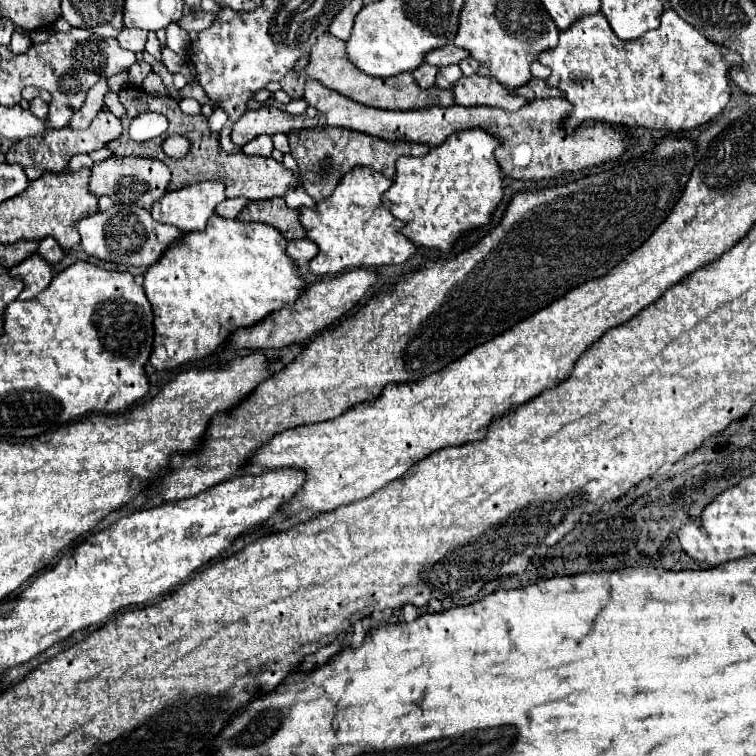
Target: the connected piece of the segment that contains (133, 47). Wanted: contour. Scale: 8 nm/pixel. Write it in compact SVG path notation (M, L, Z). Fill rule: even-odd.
M123 28L117 36L119 44L131 52L143 52L145 42L147 42L147 32L137 30L137 28Z

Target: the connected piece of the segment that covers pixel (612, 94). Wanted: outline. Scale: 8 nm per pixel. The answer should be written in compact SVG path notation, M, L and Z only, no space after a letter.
M667 8L661 16L661 26L655 30L655 32L647 32L643 34L641 38L635 38L635 40L619 40L613 32L611 32L611 26L607 24L605 16L599 12L599 14L591 14L591 16L581 16L577 18L567 30L561 30L559 32L559 44L555 48L549 48L545 52L539 54L539 62L547 68L551 68L551 76L547 78L547 86L557 86L561 92L565 92L565 98L573 104L573 110L567 114L565 118L565 130L567 132L573 132L579 124L583 124L585 120L597 120L597 122L609 122L609 124L625 124L625 126L645 126L645 128L665 128L665 130L671 130L671 132L677 132L677 130L691 130L691 128L697 128L709 120L713 120L729 102L729 86L727 86L727 74L729 74L729 68L739 64L737 58L741 58L741 52L723 52L727 48L719 48L719 44L711 44L711 40L701 34L695 26L691 26L689 22L685 22L675 10Z

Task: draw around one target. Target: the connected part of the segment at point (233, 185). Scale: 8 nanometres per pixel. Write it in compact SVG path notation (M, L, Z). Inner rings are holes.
M125 86L121 92L119 92L119 98L127 110L127 114L121 118L123 122L123 132L117 140L109 142L107 148L113 152L113 156L133 156L133 154L141 154L141 156L151 156L151 158L159 158L167 164L167 168L171 170L171 182L167 186L169 192L173 190L179 190L183 186L189 186L193 182L201 182L201 180L221 180L225 184L225 194L227 198L237 198L237 196L245 196L247 200L269 200L269 198L275 198L275 196L283 196L285 190L293 184L297 184L297 176L287 170L281 162L273 160L273 158L263 158L263 156L245 156L245 154L225 154L221 148L219 148L219 134L217 132L211 132L209 130L209 122L203 114L199 116L185 116L181 110L179 110L179 104L175 98L169 98L169 96L149 96L147 92L143 92L143 88L139 86ZM143 110L157 110L159 114L167 116L169 118L169 130L181 130L181 136L189 138L191 142L191 148L187 152L187 156L175 160L175 158L169 158L161 144L165 138L155 138L155 140L149 140L147 144L143 144L145 148L139 150L139 144L133 142L127 134L127 128L129 128L129 122L131 118L135 118L137 114L141 114Z

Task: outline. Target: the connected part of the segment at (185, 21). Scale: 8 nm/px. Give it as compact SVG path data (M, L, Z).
M195 12L195 14L187 14L187 16L183 16L177 24L179 24L179 28L183 28L185 32L201 32L201 30L205 30L205 28L211 24L213 18L215 18L213 14L207 14L207 12Z

